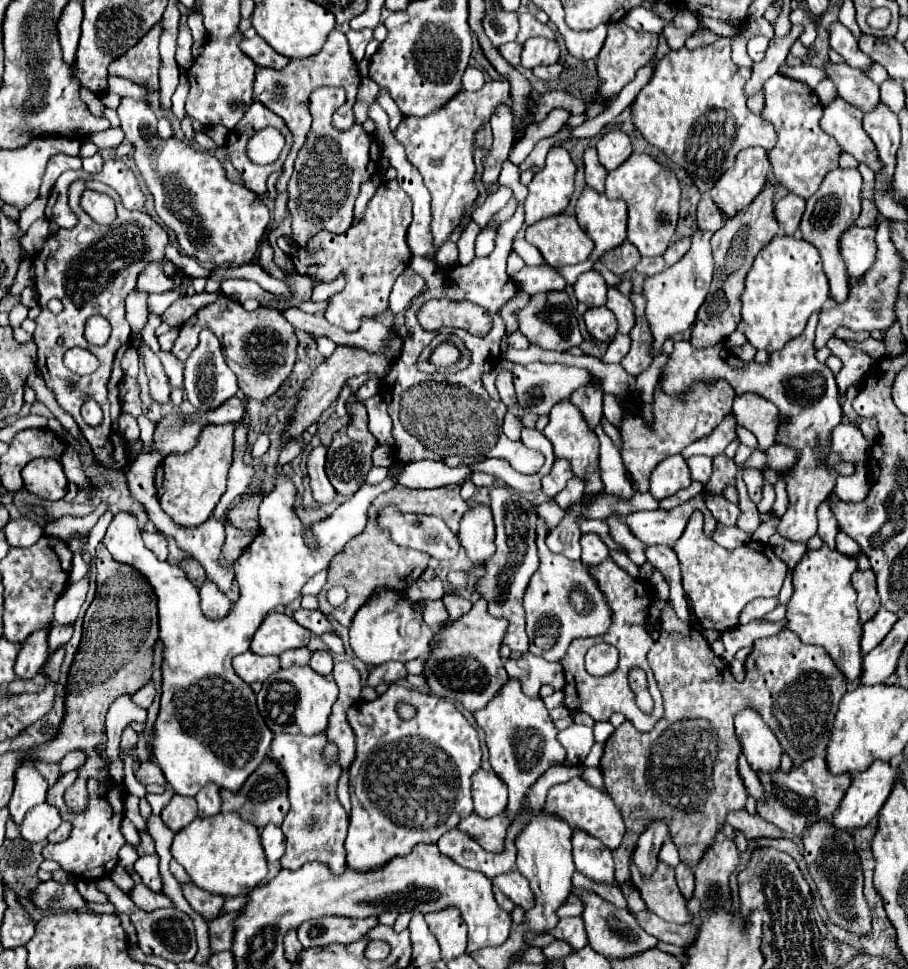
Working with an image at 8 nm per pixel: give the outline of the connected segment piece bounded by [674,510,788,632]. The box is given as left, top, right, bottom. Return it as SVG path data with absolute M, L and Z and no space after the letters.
M696 510L678 544L674 544L682 570L682 586L690 600L690 606L704 628L726 632L738 624L738 614L754 598L778 596L782 582L788 574L788 564L782 562L770 544L748 542L740 548L726 550L714 544L710 536L702 530L702 512Z

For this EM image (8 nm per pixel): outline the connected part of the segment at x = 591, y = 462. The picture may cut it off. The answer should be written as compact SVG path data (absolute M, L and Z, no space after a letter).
M562 400L562 402L554 404L554 408L548 414L548 424L544 428L544 436L548 440L552 440L556 458L570 460L574 474L586 478L585 494L582 500L584 504L588 504L588 498L600 494L604 490L604 484L601 480L600 470L598 470L598 438L590 430L590 426L582 420L582 412L578 412L578 408L574 408L574 404L570 404L570 400Z

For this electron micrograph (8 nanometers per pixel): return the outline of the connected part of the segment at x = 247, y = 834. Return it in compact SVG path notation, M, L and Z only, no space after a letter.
M236 812L196 818L174 836L172 856L188 872L192 884L218 896L248 896L268 874L260 830L244 822Z

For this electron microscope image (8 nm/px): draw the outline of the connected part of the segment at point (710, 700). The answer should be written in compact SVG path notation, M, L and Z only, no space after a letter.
M666 604L660 616L660 636L648 652L648 664L654 672L654 678L658 678L658 686L664 698L664 716L650 732L640 732L630 722L624 722L606 740L604 756L600 760L604 786L620 806L624 820L630 818L632 808L648 808L650 818L646 822L658 818L668 824L670 836L680 850L680 858L688 866L698 864L706 848L714 842L714 834L722 828L726 814L730 810L744 808L746 802L746 790L738 778L740 750L738 742L734 740L734 714L744 706L756 708L762 718L768 720L768 726L774 726L774 732L778 740L782 740L782 748L790 754L790 758L794 762L802 762L810 756L826 754L830 740L828 730L832 728L838 702L846 694L848 680L834 664L834 660L830 660L830 654L824 652L824 648L802 644L802 640L790 630L780 630L770 638L756 640L754 650L746 660L746 675L740 684L730 674L726 666L728 662L710 650L706 638L688 622L682 622L674 608Z

